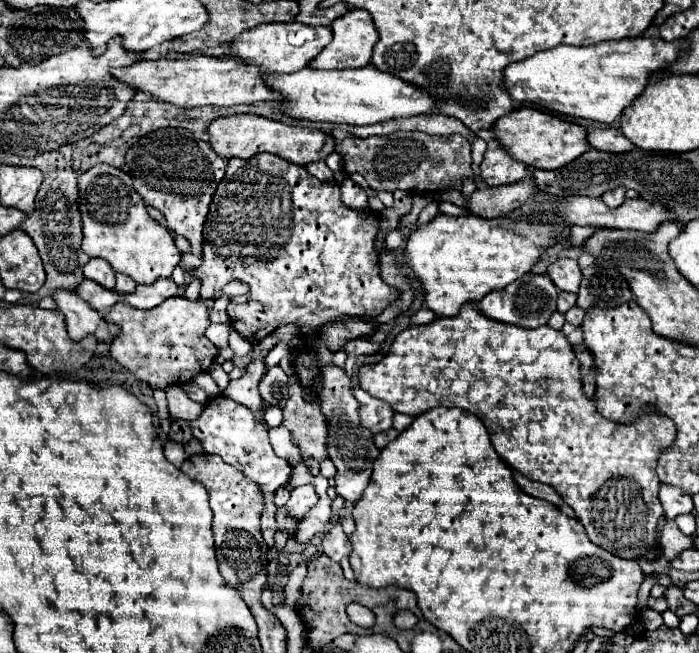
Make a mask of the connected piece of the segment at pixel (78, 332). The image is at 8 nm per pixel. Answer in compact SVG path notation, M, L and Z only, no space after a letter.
M55 289L53 301L67 319L67 331L71 339L83 339L91 333L99 341L111 341L119 333L119 327L115 323L107 323L87 301L83 301L73 291Z

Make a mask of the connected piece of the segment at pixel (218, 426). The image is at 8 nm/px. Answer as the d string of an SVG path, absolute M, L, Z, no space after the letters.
M223 395L215 397L207 403L207 407L199 415L199 419L191 421L191 429L193 429L193 435L201 441L205 453L217 453L225 463L233 465L247 479L255 481L261 487L263 505L265 505L263 515L261 515L261 533L263 533L263 539L267 541L267 545L273 547L273 535L277 531L277 523L275 523L277 507L273 503L273 493L275 493L277 487L281 487L289 481L291 467L285 459L279 459L273 453L267 431L255 421L249 407L245 407L241 403L235 403L235 401L229 401Z

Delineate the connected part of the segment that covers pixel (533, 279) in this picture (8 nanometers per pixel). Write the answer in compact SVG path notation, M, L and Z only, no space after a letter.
M525 273L521 279L517 279L515 283L509 283L505 289L487 293L485 299L481 299L477 307L491 319L535 329L539 325L545 325L549 321L551 313L557 309L557 295L559 295L559 289L549 279L549 275Z

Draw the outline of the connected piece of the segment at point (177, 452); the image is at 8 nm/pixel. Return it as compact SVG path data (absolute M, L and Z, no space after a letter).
M167 441L165 443L165 457L175 465L175 467L181 467L181 463L187 459L187 453L183 449L181 443L177 441Z

